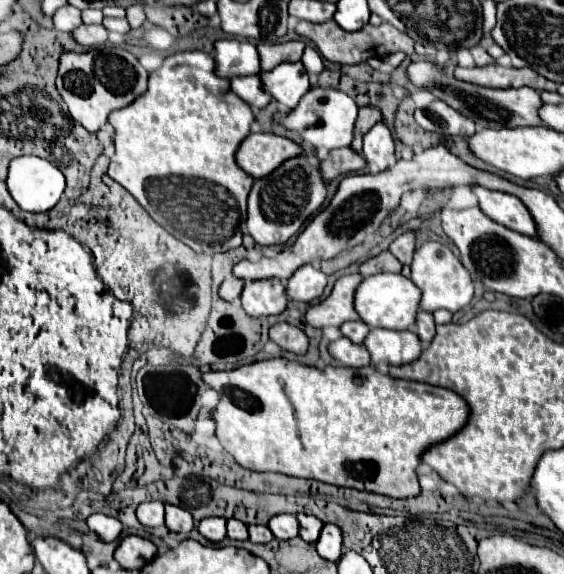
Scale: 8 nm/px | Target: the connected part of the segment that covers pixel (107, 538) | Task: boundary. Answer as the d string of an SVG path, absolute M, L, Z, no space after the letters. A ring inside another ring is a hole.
M92 514L88 518L88 528L96 532L104 542L114 542L122 532L122 524L116 518L110 518L106 514Z

